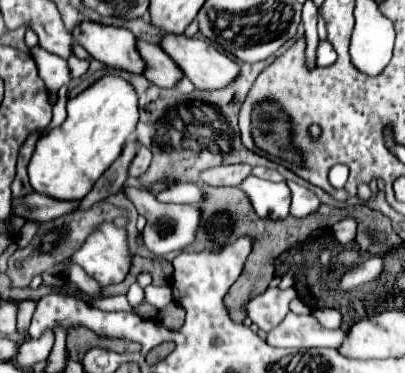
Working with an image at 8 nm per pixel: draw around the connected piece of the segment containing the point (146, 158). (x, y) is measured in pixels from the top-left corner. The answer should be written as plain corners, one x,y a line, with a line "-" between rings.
140,146
138,152
136,152
136,156
134,156
134,160
132,160
132,164
130,164
130,168
128,168
128,176
130,176
130,178
142,176
142,174
146,172
146,168
150,166
150,160
152,160
150,150

